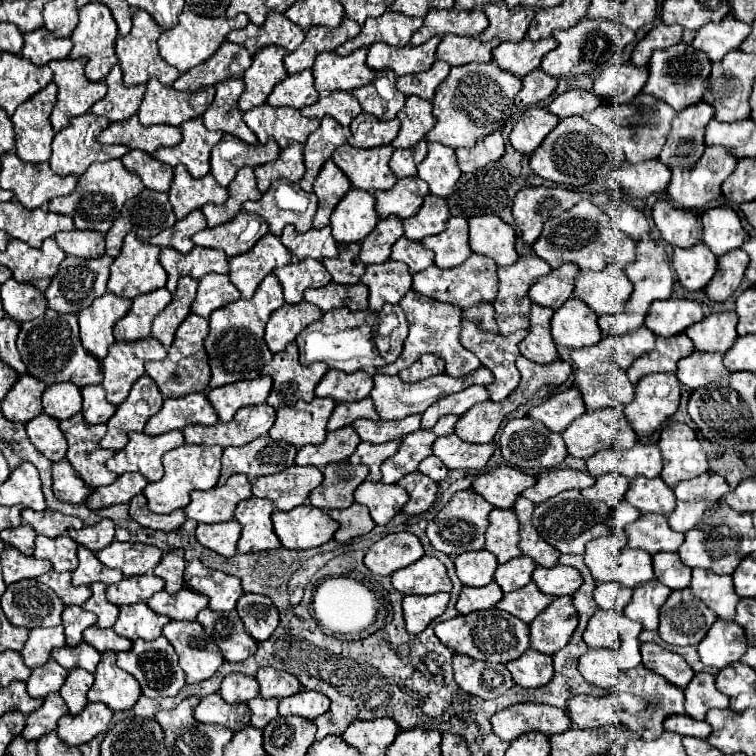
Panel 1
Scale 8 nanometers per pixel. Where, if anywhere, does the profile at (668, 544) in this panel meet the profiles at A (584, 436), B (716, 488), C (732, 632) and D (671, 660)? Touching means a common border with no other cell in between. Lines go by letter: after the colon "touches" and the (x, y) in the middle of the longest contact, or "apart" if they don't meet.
A: apart
B: touches (672, 528)
C: apart
D: apart

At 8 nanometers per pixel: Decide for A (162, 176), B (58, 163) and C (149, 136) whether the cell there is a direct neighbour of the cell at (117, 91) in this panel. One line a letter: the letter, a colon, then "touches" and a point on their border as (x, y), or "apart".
A: apart
B: touches (100, 115)
C: touches (123, 119)

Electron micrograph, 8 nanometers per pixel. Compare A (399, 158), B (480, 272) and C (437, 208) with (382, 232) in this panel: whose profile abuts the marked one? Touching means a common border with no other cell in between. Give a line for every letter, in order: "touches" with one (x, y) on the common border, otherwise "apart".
A: apart
B: apart
C: touches (403, 226)

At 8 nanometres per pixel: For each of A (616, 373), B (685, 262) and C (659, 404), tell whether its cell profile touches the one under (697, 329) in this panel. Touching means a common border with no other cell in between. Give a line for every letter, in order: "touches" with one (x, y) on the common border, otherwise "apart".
A: apart
B: apart
C: apart

